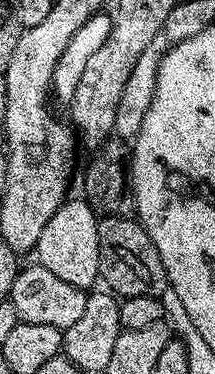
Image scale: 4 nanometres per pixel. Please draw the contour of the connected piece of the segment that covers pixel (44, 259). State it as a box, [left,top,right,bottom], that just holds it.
[34,198,99,289]

